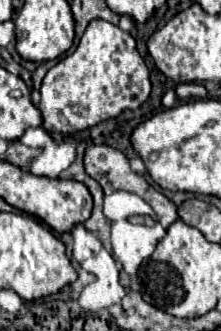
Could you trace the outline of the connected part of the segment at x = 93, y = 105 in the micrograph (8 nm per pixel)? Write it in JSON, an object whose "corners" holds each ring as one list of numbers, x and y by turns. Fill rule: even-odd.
{"corners":[[92,20,78,48,48,70,42,80,42,128,50,134,74,134,124,110,138,108,150,94,150,70,142,60,136,40,106,20]]}

